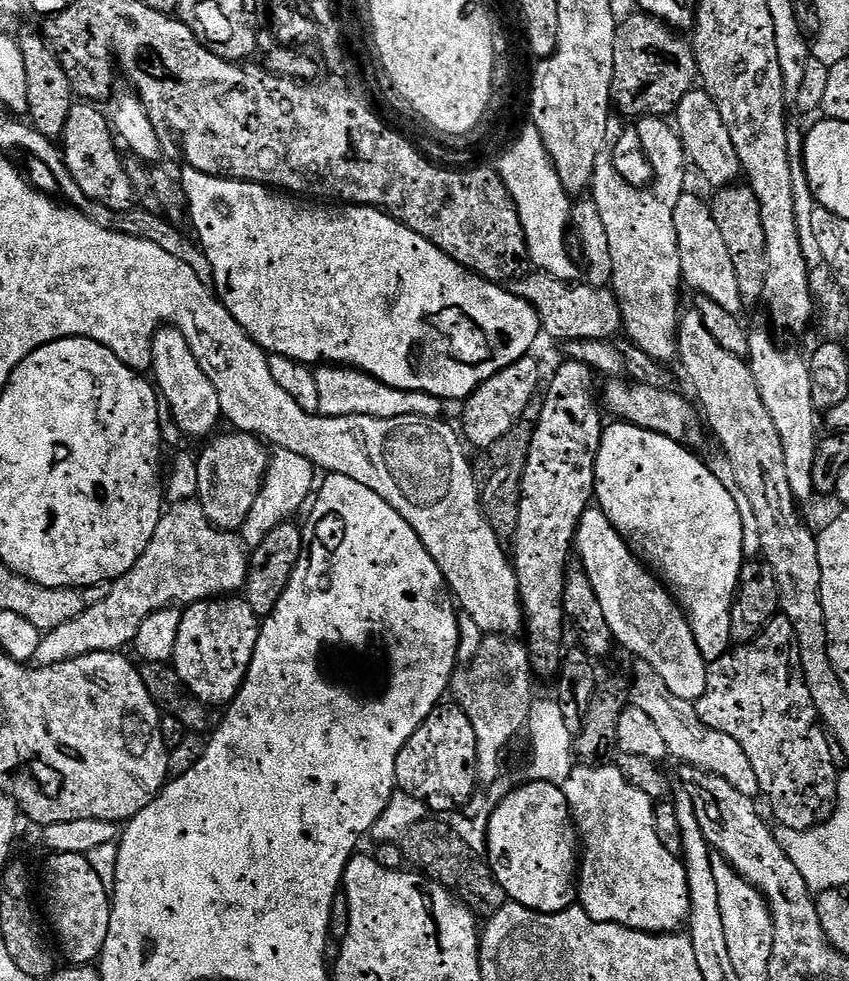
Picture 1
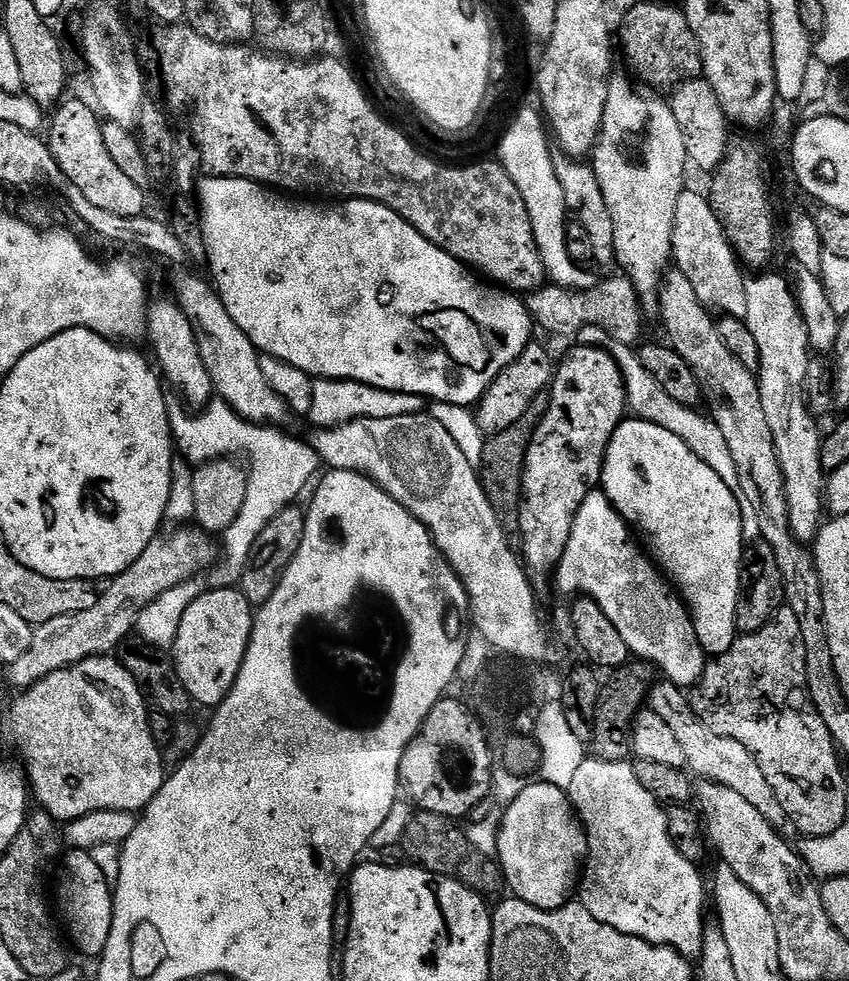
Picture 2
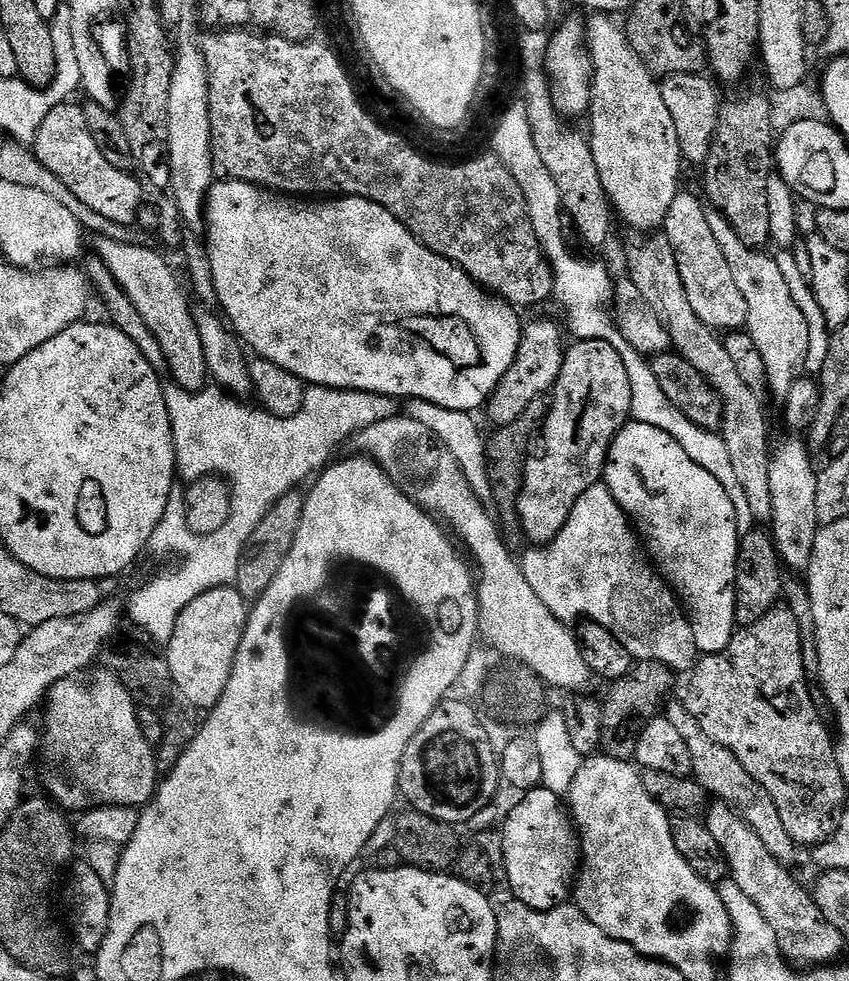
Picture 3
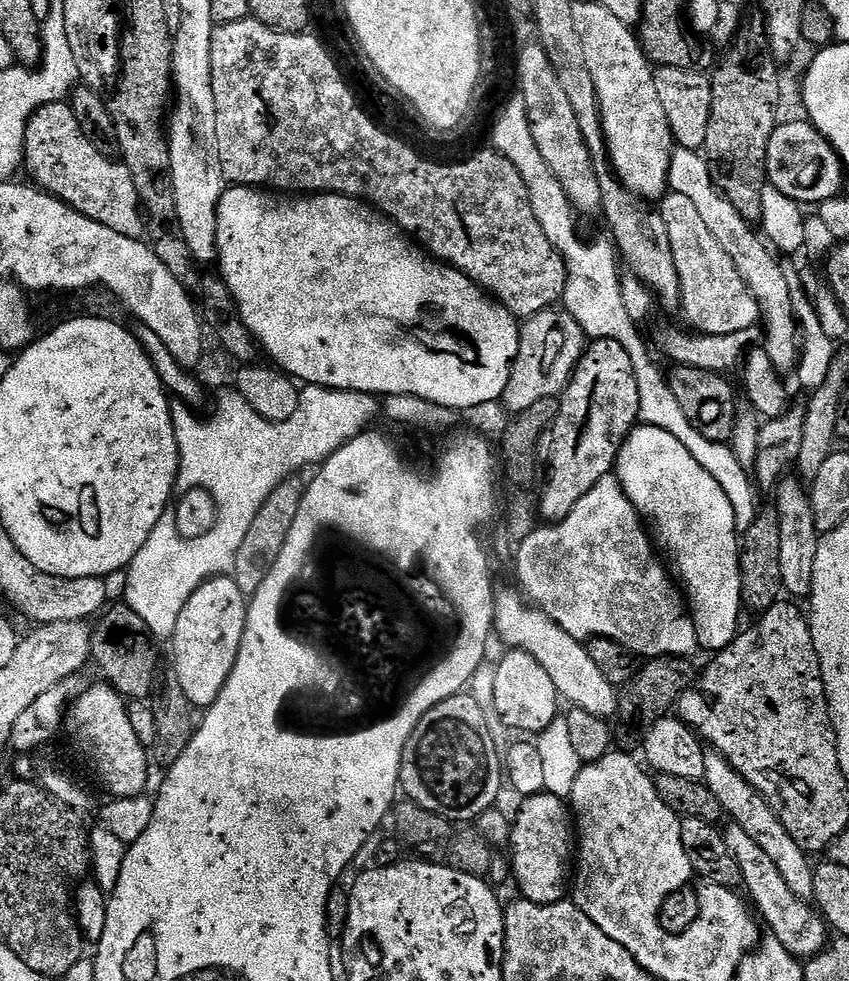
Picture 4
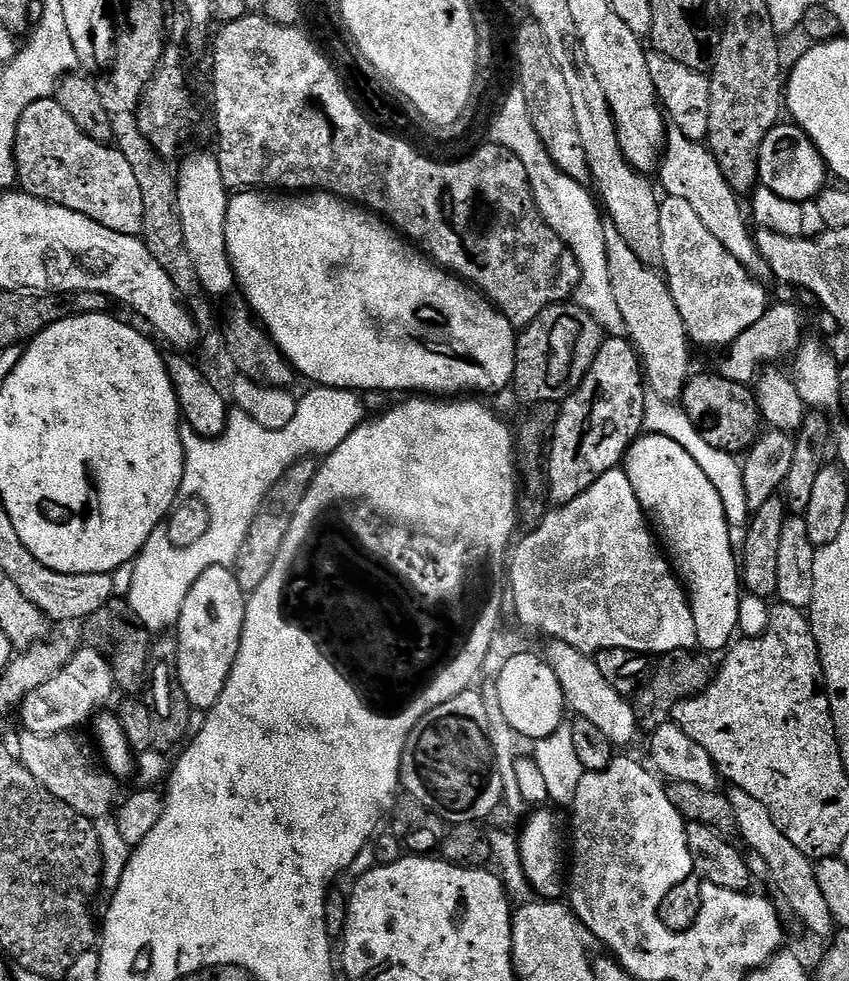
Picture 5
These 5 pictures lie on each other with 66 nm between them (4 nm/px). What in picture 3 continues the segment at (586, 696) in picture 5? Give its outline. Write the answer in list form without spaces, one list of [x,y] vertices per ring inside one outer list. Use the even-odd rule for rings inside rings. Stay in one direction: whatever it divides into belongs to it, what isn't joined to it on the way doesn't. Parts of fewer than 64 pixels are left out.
[[[397,414],[394,418],[386,418],[386,422],[374,422],[374,426],[366,426],[366,430],[356,433],[354,444],[368,459],[376,461],[376,465],[409,496],[415,504],[425,512],[435,514],[441,521],[448,520],[447,527],[454,533],[455,539],[466,549],[467,555],[480,563],[478,568],[478,587],[476,597],[480,603],[480,636],[483,643],[493,653],[501,652],[509,656],[517,665],[528,668],[542,680],[549,689],[561,688],[564,692],[580,692],[594,680],[591,670],[586,666],[586,658],[580,653],[580,641],[576,633],[565,621],[559,620],[550,610],[546,610],[546,602],[534,594],[530,582],[526,582],[521,561],[516,560],[507,544],[504,543],[502,529],[497,521],[487,516],[482,502],[474,496],[470,483],[447,447],[440,443],[435,434],[405,414]]]

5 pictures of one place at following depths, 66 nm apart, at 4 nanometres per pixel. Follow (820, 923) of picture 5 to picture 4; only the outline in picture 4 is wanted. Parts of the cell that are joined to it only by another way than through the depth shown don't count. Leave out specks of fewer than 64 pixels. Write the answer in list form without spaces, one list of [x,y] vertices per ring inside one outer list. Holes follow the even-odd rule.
[[[708,750],[704,753],[704,762],[703,783],[708,785],[710,794],[718,798],[723,815],[731,823],[742,826],[742,830],[746,830],[746,834],[750,834],[750,838],[754,838],[754,842],[758,842],[758,846],[766,850],[766,855],[774,862],[774,866],[778,866],[778,874],[782,874],[786,886],[790,886],[799,900],[811,901],[814,894],[814,874],[813,865],[808,864],[809,853],[800,848],[794,838],[790,838],[786,826],[782,826],[766,798],[762,798],[762,794],[758,794],[758,790],[754,790],[754,786],[750,786],[750,782],[746,782],[746,778],[742,778],[742,774],[738,774],[738,770],[734,770],[734,766],[730,766],[724,756],[715,750]]]

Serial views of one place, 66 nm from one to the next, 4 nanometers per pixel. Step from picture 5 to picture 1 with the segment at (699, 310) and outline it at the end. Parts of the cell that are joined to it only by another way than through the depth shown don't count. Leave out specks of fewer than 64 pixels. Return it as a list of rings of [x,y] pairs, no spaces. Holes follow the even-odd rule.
[[[685,190],[678,198],[678,206],[674,206],[674,230],[678,230],[678,250],[682,258],[683,283],[688,284],[694,293],[713,299],[723,309],[737,314],[745,311],[742,290],[738,286],[738,278],[734,275],[734,262],[730,250],[726,250],[726,242],[718,230],[718,222],[714,222],[709,201],[695,196],[692,190]]]

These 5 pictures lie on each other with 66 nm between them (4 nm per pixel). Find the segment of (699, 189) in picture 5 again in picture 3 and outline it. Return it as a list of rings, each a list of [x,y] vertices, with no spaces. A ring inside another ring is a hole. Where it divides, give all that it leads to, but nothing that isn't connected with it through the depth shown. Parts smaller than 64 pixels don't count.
[[[709,211],[708,221],[722,255],[726,262],[730,262],[730,274],[734,274],[734,283],[738,285],[742,298],[746,298],[746,333],[762,354],[768,392],[776,395],[777,401],[782,402],[790,394],[790,386],[801,380],[806,372],[806,358],[810,354],[810,326],[806,322],[806,314],[798,310],[798,302],[794,302],[794,294],[790,294],[782,270],[778,270],[775,255],[767,256],[767,251],[746,246],[746,242],[742,242],[734,226],[721,212]]]

